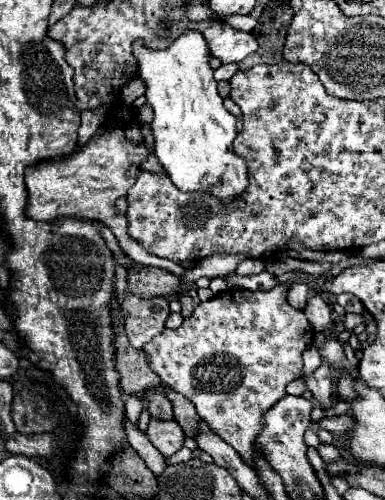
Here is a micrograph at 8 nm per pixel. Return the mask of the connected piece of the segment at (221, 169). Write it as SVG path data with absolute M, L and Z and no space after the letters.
M186 31L164 51L154 51L142 47L142 41L136 41L134 55L138 59L138 75L146 81L146 99L154 109L154 121L150 123L154 135L154 155L168 171L168 177L180 191L204 191L216 197L222 205L236 201L248 187L248 171L246 161L238 157L232 149L232 141L236 137L236 117L226 111L222 105L222 97L218 95L216 81L212 77L214 69L208 65L210 51L196 31Z

